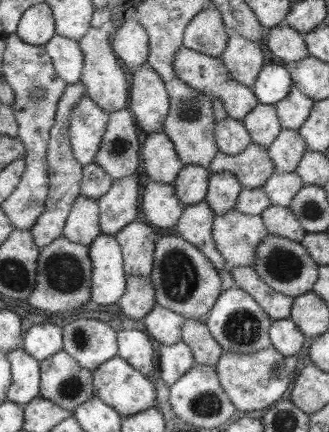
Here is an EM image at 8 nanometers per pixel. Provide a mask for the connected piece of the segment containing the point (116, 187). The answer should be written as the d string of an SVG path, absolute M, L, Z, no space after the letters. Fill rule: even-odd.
M136 174L114 181L111 190L97 200L100 204L102 232L117 236L123 228L137 221L137 216L141 216L139 196L141 184Z

